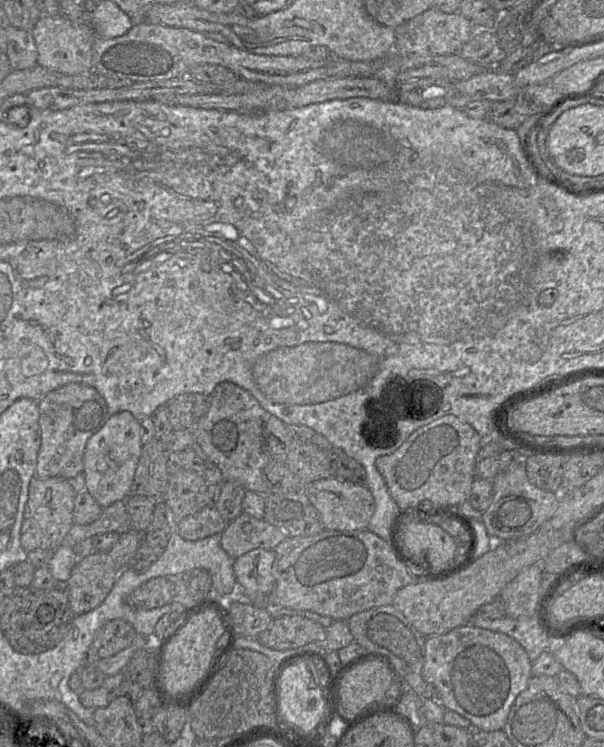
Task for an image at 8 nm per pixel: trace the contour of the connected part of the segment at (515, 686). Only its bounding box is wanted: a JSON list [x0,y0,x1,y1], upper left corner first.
[422,624,532,730]

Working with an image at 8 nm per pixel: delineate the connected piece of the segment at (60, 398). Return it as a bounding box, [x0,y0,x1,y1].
[35,383,111,479]

